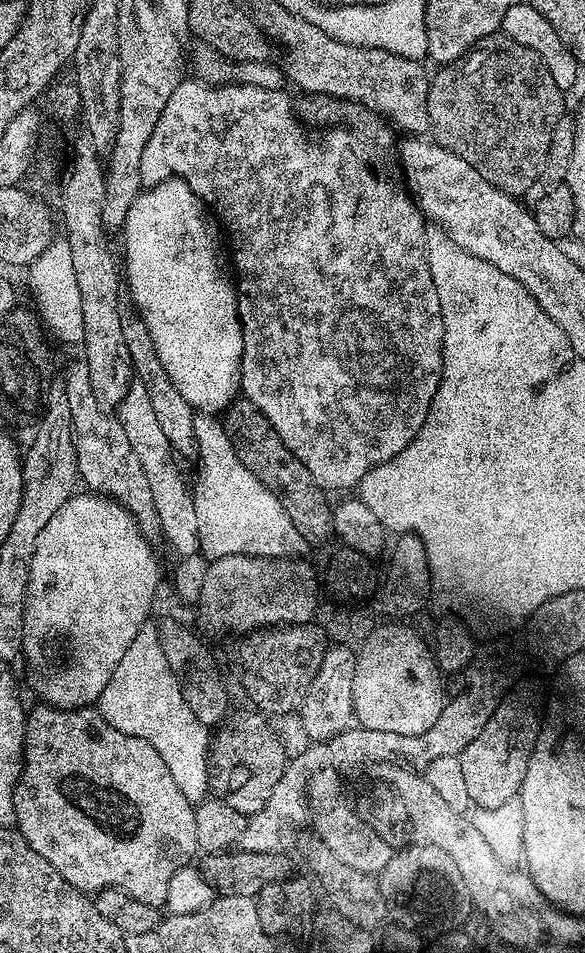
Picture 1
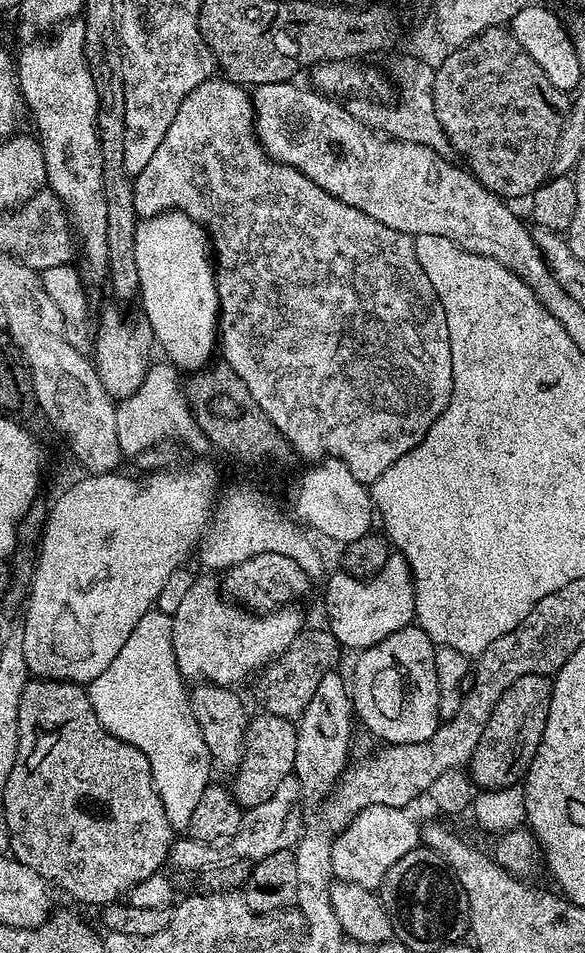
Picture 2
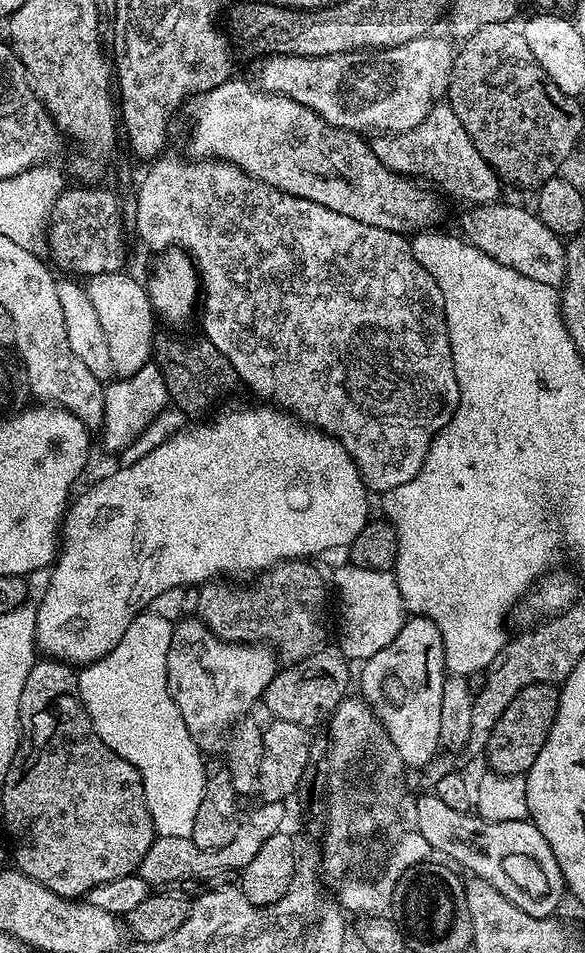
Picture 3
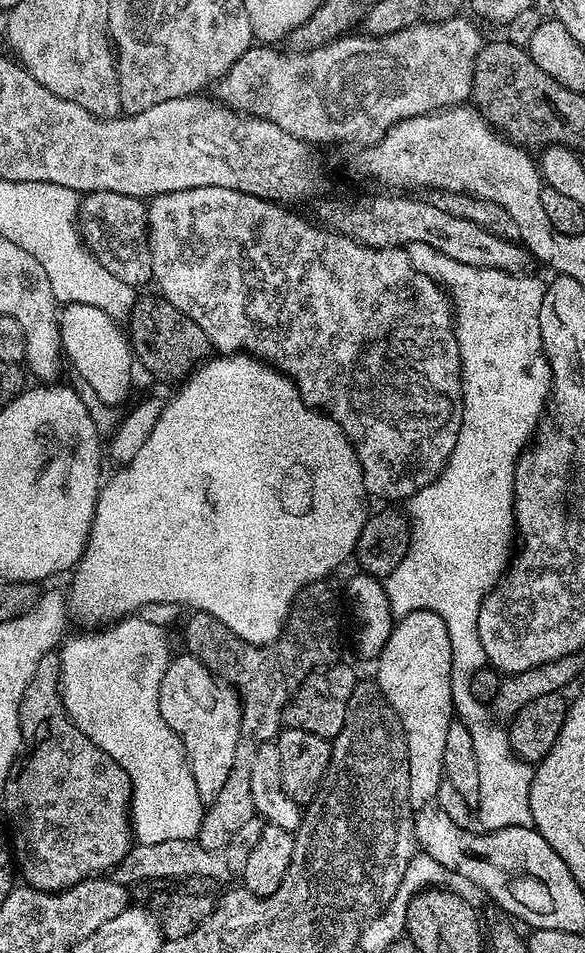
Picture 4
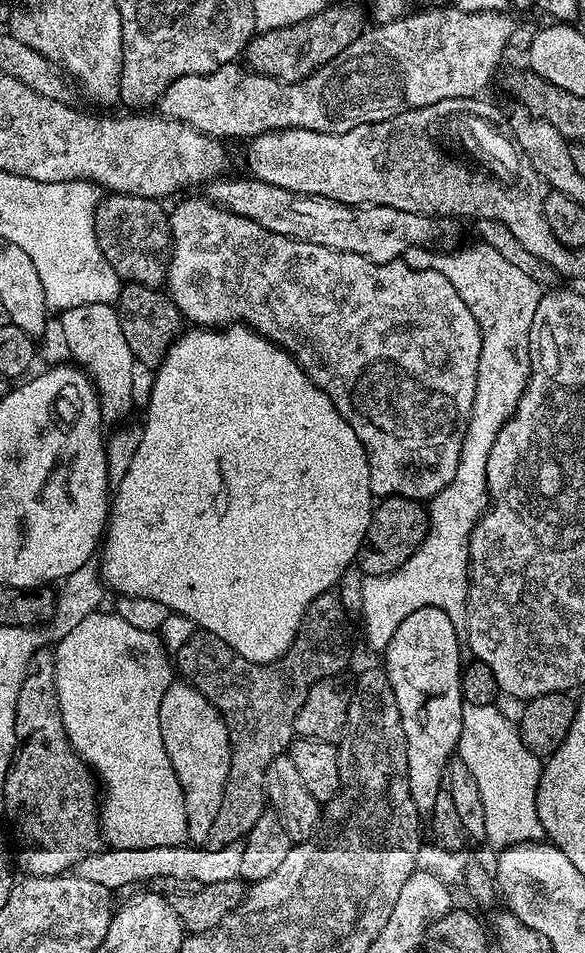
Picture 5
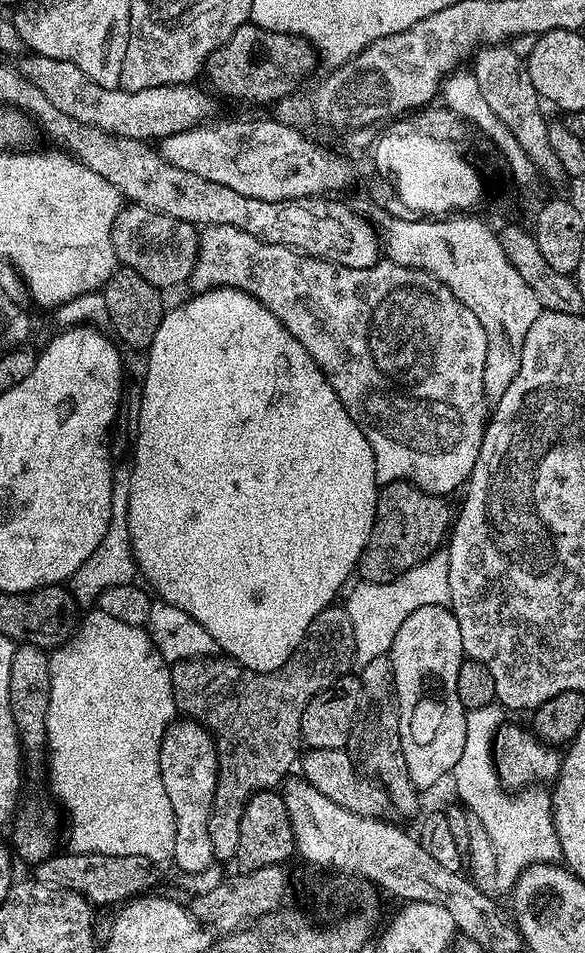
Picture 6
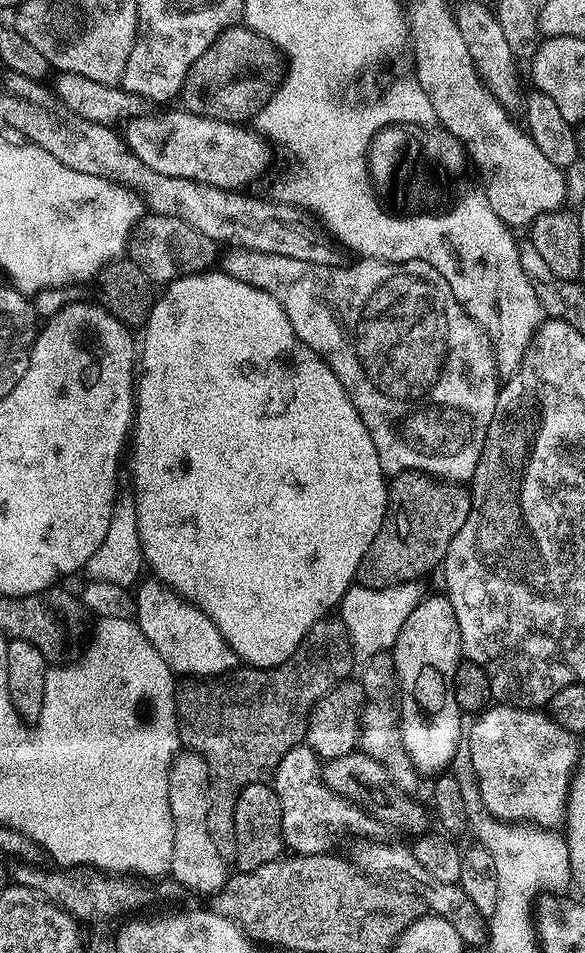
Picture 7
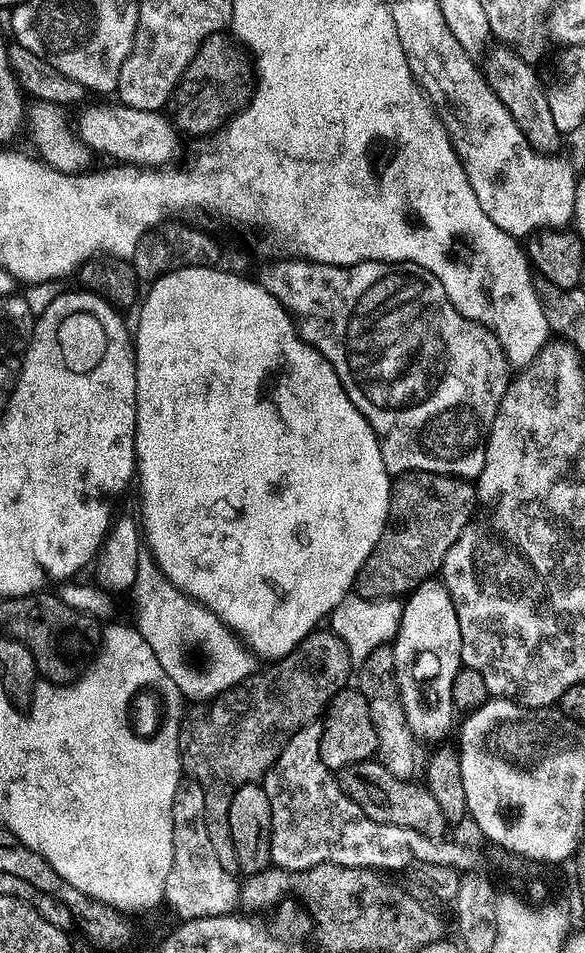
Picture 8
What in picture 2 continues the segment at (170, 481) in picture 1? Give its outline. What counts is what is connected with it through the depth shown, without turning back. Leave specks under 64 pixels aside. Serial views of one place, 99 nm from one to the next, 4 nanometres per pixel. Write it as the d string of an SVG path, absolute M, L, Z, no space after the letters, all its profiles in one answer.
M108 308L100 316L100 330L94 334L94 363L96 372L104 389L111 394L113 400L125 400L130 394L142 386L148 373L152 348L154 352L154 337L152 327L146 322L127 324L124 316L116 308Z

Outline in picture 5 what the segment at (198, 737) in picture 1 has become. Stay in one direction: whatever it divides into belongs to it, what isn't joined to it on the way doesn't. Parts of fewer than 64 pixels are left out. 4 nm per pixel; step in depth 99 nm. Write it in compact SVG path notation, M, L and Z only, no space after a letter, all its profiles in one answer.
M97 610L83 618L54 648L56 695L64 715L64 728L76 753L102 781L100 831L103 839L113 848L178 846L188 840L186 806L158 726L162 694L166 694L174 682L174 664L157 633L130 626L115 611L109 610L105 616L102 613Z

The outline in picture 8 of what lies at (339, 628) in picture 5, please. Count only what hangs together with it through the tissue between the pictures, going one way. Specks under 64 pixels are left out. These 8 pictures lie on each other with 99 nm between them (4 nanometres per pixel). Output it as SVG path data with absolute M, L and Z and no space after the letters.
M317 630L310 633L290 654L266 667L269 668L261 667L207 702L193 703L193 708L186 712L182 760L187 769L189 766L194 771L191 773L194 773L195 779L200 781L202 794L206 798L204 825L206 830L210 830L210 843L214 845L214 854L218 854L218 862L229 870L236 868L234 842L230 838L230 802L234 794L242 785L259 781L265 772L272 769L272 763L282 754L286 742L290 742L290 738L294 738L302 726L313 723L327 709L335 692L349 683L348 671L351 668L353 671L354 661L340 636L331 630Z

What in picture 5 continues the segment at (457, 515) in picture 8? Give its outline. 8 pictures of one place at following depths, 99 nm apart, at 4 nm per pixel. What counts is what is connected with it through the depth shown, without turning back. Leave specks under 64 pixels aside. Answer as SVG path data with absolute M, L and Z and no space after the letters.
M386 496L383 497L373 507L370 526L366 530L366 538L360 543L360 555L358 557L358 568L360 564L361 573L364 576L388 576L422 542L428 533L428 510L419 500L411 500L405 496Z

